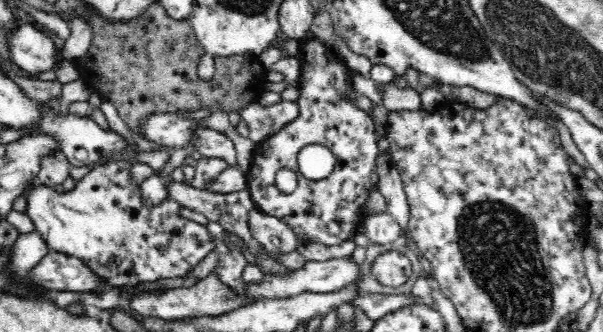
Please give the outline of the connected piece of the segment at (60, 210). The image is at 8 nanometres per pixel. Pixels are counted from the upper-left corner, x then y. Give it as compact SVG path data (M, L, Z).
M130 160L94 165L68 192L57 192L54 187L48 188L36 182L34 186L28 186L28 192L24 192L23 198L28 203L26 214L51 250L83 260L113 287L156 282L166 278L186 278L214 250L215 238L206 225L180 216L180 208L184 208L184 205L174 197L169 196L158 204L148 201L144 204L142 185L134 184L132 168L134 164Z

